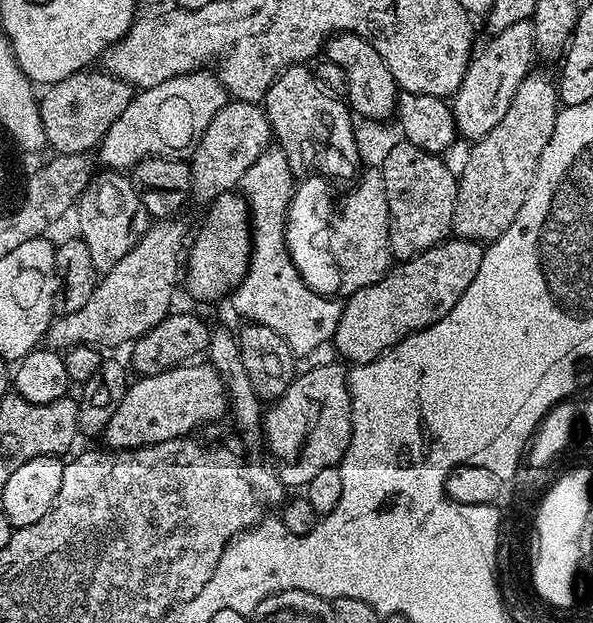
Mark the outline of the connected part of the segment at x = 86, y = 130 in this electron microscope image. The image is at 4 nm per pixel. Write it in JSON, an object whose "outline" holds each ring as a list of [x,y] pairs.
{"outline":[[[79,72],[59,82],[49,83],[41,91],[38,111],[44,124],[47,147],[54,154],[84,154],[93,151],[112,124],[128,108],[135,87],[105,72]]]}

